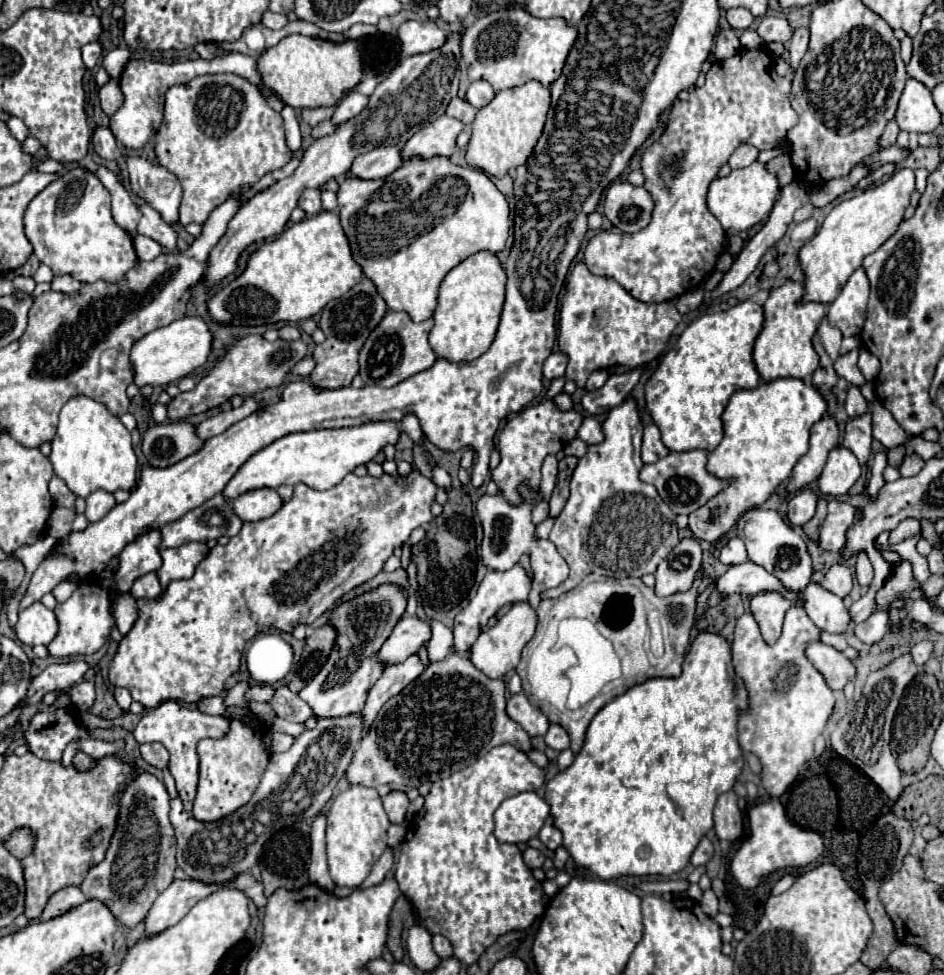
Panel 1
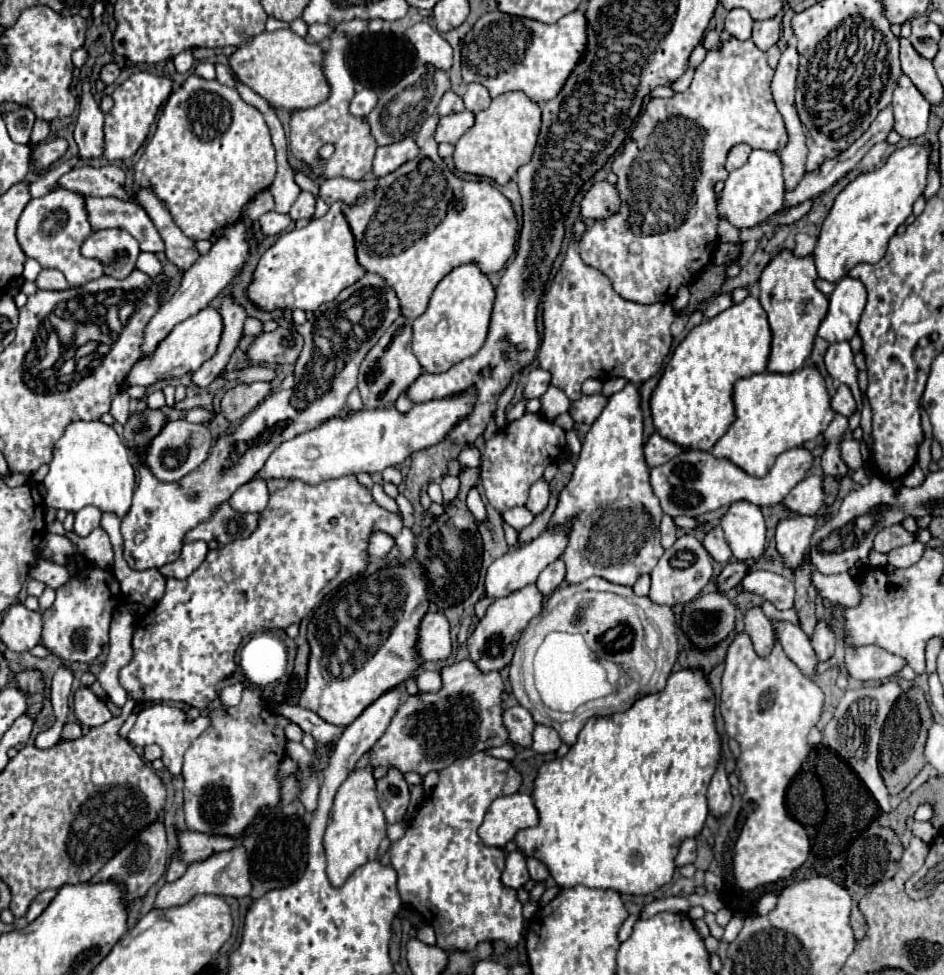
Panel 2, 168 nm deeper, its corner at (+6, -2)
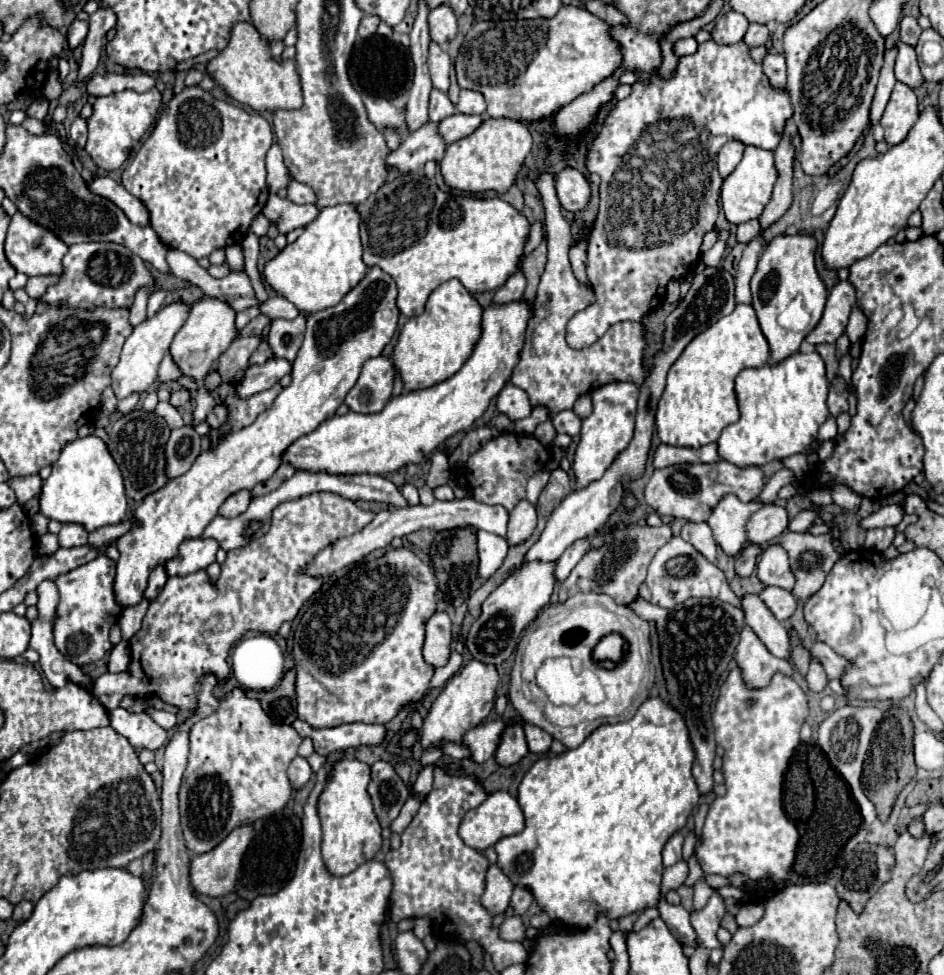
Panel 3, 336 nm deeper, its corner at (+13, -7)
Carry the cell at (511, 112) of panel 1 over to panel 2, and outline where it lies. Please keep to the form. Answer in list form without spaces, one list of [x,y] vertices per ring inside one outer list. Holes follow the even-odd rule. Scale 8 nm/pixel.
[[[509,91],[491,101],[491,105],[475,115],[473,127],[455,145],[455,167],[463,173],[489,177],[497,185],[505,185],[517,169],[531,161],[541,127],[541,109],[523,91]]]

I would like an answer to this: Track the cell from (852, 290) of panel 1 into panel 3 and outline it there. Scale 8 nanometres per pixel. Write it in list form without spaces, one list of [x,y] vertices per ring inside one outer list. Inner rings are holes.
[[[840,282],[828,294],[828,302],[818,326],[806,336],[810,344],[832,344],[846,330],[850,310],[856,302],[856,288],[850,282]]]

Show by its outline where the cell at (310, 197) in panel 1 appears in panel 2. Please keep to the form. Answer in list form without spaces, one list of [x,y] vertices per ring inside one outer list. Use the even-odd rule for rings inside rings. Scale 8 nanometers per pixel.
[[[301,191],[301,195],[291,205],[291,211],[289,211],[291,219],[299,221],[299,219],[305,219],[305,217],[313,217],[313,213],[315,213],[315,197],[307,191]]]

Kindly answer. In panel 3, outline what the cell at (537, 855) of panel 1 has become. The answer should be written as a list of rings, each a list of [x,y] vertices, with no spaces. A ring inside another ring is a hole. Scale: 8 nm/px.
[[[492,864],[486,872],[486,888],[480,902],[492,916],[504,914],[510,904],[512,890],[514,890],[514,884],[500,872],[496,864]]]

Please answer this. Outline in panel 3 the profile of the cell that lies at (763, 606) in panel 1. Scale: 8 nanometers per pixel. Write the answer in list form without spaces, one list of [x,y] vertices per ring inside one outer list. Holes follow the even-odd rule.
[[[748,626],[740,634],[740,644],[736,648],[734,660],[748,688],[764,688],[778,672],[786,676],[792,674],[790,662],[772,656]]]

